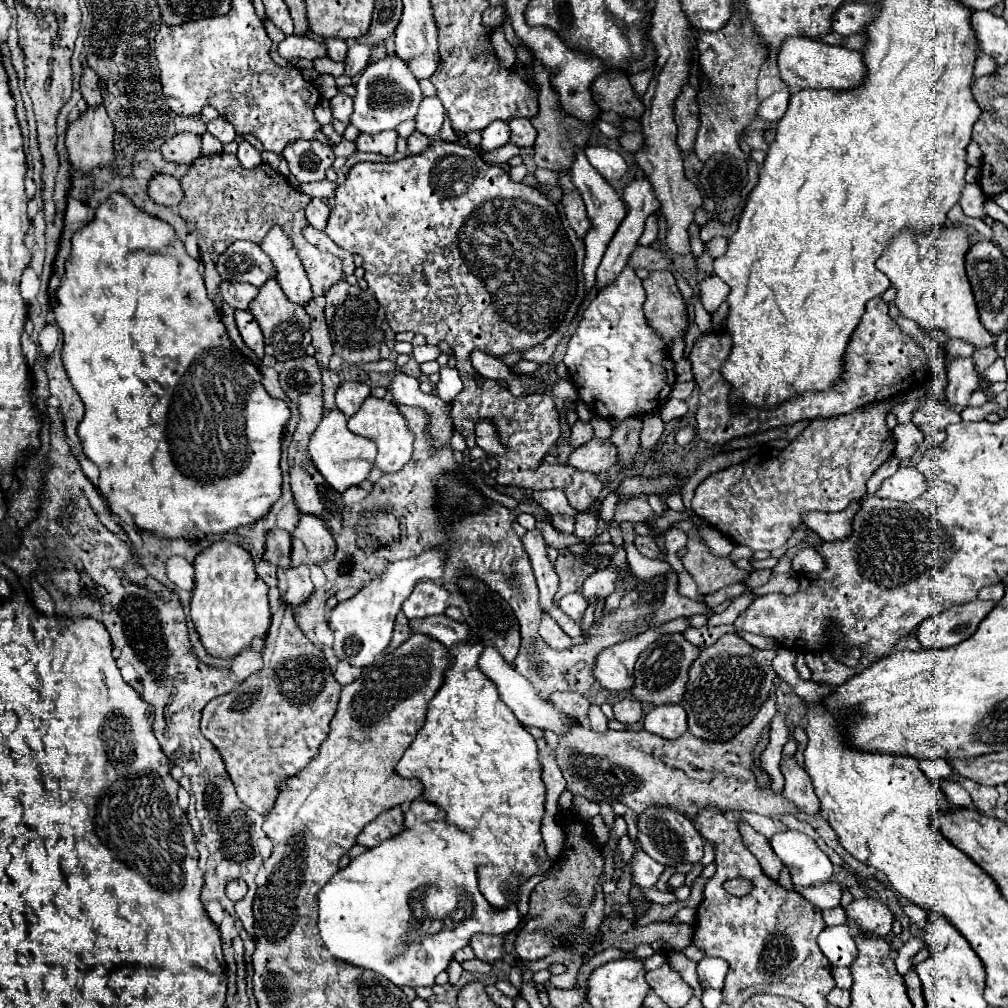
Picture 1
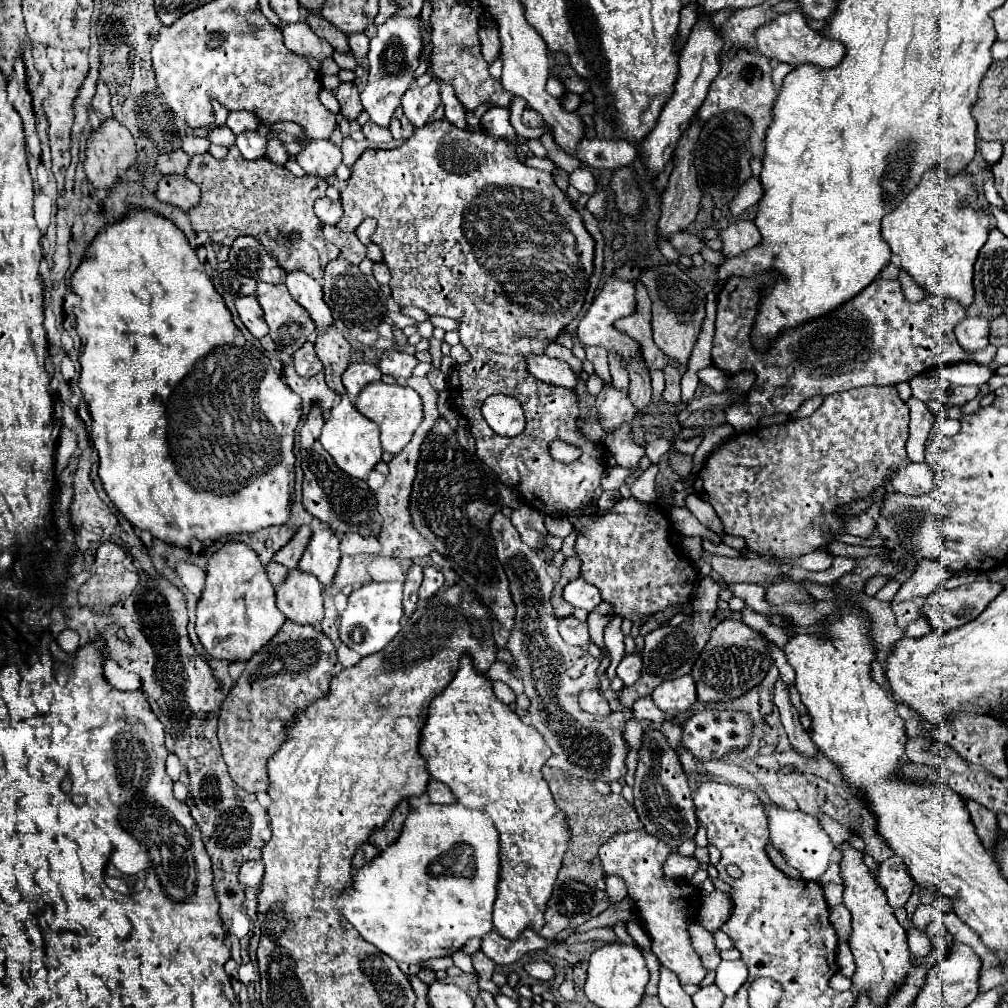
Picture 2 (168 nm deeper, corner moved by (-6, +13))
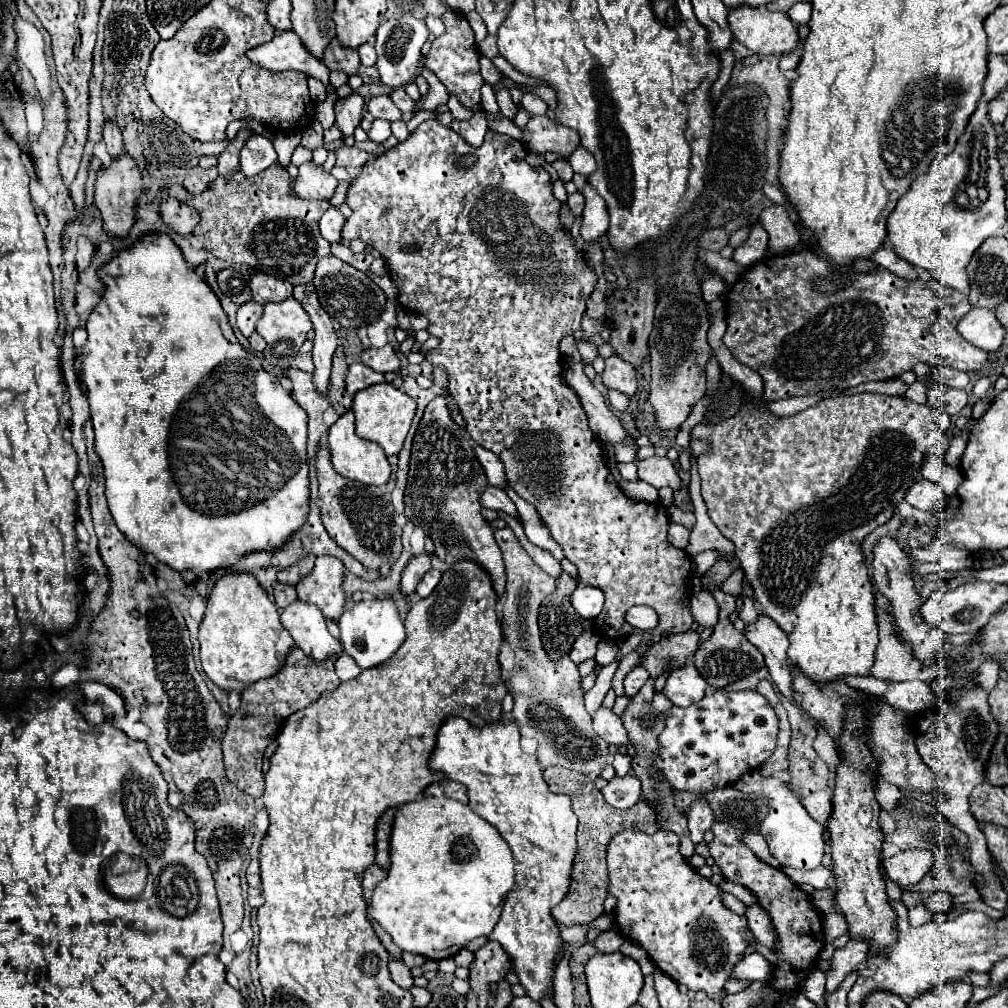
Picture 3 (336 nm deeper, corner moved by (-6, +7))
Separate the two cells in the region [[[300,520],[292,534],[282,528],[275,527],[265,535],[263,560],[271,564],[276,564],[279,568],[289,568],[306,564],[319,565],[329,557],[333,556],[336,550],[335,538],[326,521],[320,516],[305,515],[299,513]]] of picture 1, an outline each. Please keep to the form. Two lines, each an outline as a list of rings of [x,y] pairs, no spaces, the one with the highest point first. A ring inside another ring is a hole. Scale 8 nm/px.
[[[299,515],[298,525],[291,534],[291,567],[319,565],[336,550],[334,533],[320,516]]]
[[[275,527],[265,535],[263,560],[279,568],[291,567],[291,534]]]

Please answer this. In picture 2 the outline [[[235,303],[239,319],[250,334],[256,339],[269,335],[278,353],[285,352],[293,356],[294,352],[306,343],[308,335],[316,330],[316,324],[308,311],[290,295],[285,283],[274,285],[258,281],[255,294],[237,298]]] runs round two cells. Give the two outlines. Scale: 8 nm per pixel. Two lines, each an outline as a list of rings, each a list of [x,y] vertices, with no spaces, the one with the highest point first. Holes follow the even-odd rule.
[[[258,281],[256,294],[263,312],[263,319],[269,327],[268,335],[272,338],[276,351],[293,356],[294,352],[306,343],[308,335],[316,330],[316,324],[310,318],[308,311],[290,295],[285,283],[274,285]]]
[[[256,293],[237,298],[235,303],[240,321],[253,337],[261,339],[261,337],[268,335],[269,327],[263,319],[263,312]]]

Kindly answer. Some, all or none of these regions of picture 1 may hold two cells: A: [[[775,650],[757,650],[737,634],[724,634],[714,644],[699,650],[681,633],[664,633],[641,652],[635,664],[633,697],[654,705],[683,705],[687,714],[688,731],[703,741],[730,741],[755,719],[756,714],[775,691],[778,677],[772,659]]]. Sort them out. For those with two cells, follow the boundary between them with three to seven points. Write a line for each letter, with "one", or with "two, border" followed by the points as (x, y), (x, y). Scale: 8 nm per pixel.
A: two, border (700, 650), (688, 668), (688, 678), (682, 695), (683, 704)

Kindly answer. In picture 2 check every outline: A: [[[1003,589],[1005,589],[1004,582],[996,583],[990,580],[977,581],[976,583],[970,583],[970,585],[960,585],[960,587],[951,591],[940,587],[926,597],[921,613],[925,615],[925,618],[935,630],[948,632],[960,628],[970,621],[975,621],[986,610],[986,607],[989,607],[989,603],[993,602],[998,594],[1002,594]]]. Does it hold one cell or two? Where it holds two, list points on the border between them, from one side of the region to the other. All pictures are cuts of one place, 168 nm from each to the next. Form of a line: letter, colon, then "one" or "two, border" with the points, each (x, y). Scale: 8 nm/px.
A: one

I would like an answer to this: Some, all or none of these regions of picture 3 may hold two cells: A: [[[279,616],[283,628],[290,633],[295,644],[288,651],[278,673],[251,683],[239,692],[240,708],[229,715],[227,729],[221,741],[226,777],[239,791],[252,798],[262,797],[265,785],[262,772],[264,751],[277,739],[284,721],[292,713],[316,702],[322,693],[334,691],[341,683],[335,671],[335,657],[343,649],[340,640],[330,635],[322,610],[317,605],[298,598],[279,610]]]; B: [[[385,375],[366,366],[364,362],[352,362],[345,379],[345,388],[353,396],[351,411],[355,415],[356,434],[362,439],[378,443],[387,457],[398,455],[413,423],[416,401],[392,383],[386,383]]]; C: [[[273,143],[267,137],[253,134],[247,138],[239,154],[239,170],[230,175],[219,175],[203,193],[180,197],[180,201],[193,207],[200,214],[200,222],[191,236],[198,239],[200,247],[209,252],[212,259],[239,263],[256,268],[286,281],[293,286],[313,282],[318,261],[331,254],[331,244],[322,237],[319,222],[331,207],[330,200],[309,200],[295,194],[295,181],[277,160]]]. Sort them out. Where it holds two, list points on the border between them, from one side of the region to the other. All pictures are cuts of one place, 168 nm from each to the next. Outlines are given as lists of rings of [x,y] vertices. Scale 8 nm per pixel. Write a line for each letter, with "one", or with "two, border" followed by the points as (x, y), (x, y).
A: two, border (294, 644), (316, 660), (334, 657)
B: two, border (384, 382), (371, 384), (352, 395)
C: two, border (276, 162), (253, 175), (244, 174), (239, 169)

